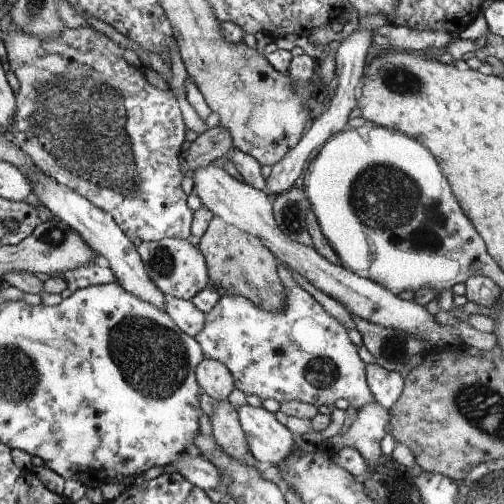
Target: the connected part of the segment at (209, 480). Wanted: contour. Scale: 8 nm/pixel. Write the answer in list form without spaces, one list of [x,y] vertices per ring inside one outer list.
[[[185,452],[171,464],[175,469],[174,473],[182,475],[200,490],[215,490],[223,482],[219,468],[200,455],[194,457]]]

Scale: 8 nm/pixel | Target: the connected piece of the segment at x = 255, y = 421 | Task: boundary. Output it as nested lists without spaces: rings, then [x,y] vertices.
[[[246,404],[238,412],[239,422],[246,432],[256,462],[268,462],[276,466],[299,446],[299,439],[271,411]]]

